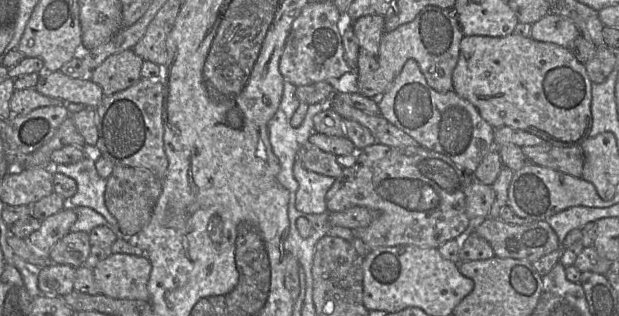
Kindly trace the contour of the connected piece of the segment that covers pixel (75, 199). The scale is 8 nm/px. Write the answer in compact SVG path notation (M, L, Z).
M85 157L74 164L54 164L49 169L76 181L77 192L67 200L69 207L91 208L106 219L111 230L119 231L117 219L105 205L106 180L99 175L92 159Z

